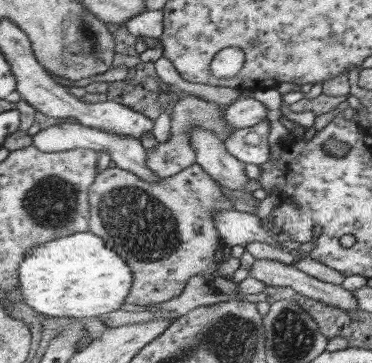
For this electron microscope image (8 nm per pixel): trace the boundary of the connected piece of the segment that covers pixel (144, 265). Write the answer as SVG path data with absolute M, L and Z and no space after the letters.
M195 163L173 177L162 178L159 183L147 183L134 172L117 165L105 168L97 174L90 187L90 209L91 231L106 240L106 246L117 251L133 267L134 289L127 297L127 303L145 306L165 303L179 297L193 276L203 274L209 282L219 278L222 259L218 255L223 242L218 224L215 223L215 214L217 210L233 208L219 189L219 182L206 173L201 165Z

